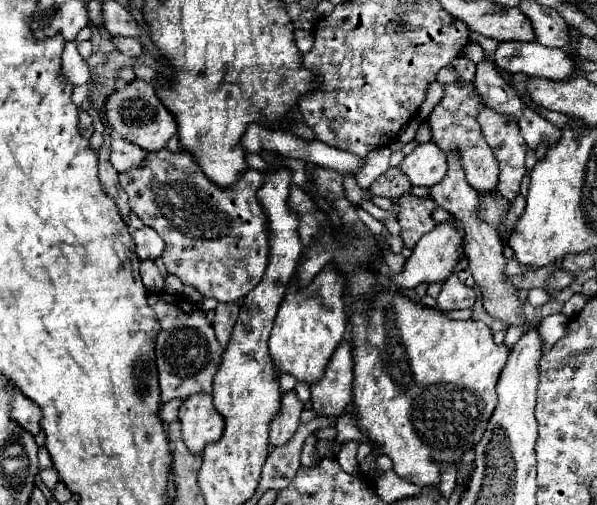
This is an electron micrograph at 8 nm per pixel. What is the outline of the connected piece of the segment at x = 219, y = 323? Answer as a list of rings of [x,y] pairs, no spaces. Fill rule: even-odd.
[[[218,304],[216,306],[216,316],[214,316],[214,330],[216,330],[216,338],[220,342],[222,348],[226,348],[232,328],[236,324],[236,316],[238,316],[238,306],[232,304]]]

